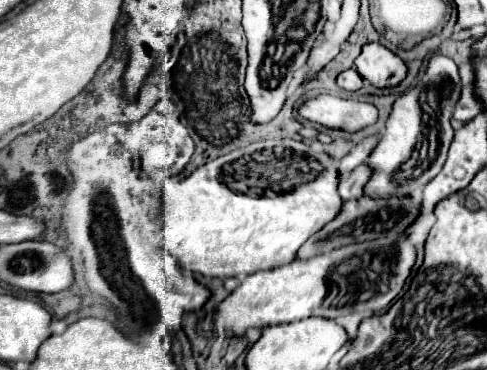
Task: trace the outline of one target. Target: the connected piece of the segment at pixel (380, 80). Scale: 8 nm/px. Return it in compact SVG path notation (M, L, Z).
M381 44L363 46L361 56L355 60L355 68L361 78L369 80L375 88L395 88L407 78L407 64Z

